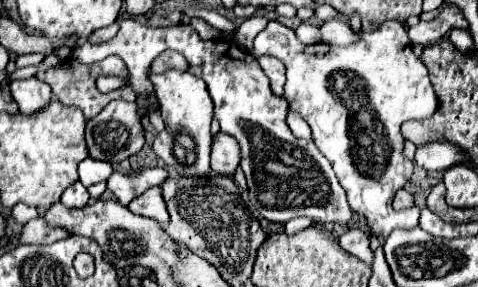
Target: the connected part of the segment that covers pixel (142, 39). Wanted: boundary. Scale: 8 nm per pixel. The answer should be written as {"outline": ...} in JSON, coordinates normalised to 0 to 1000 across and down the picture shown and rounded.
{"outline":[[[259,66],[238,143],[209,157],[163,157],[151,178],[151,206],[167,220],[201,220],[222,192],[247,192],[264,220],[268,296],[285,317],[289,359],[293,331],[310,331],[326,366],[326,331],[318,324],[318,289],[310,282],[310,240],[347,171],[377,178],[397,220],[393,247],[431,282],[452,373],[448,415],[460,422],[469,463],[494,477],[502,498],[502,582],[519,624],[523,707],[552,763],[598,777],[615,756],[649,756],[661,777],[728,784],[736,735],[690,568],[674,547],[653,491],[611,470],[598,436],[603,352],[573,338],[565,317],[565,282],[540,213],[519,199],[519,185],[494,150],[469,136],[423,143],[397,87],[301,94],[280,66]]]}

